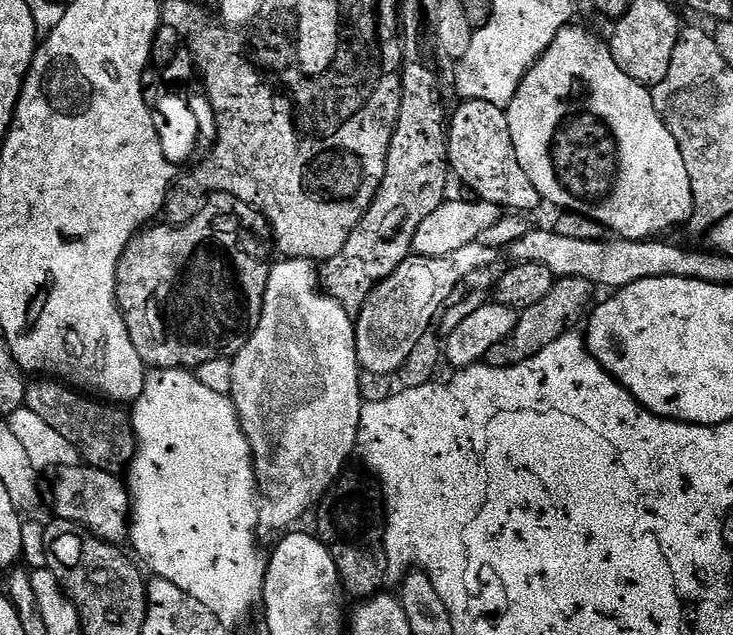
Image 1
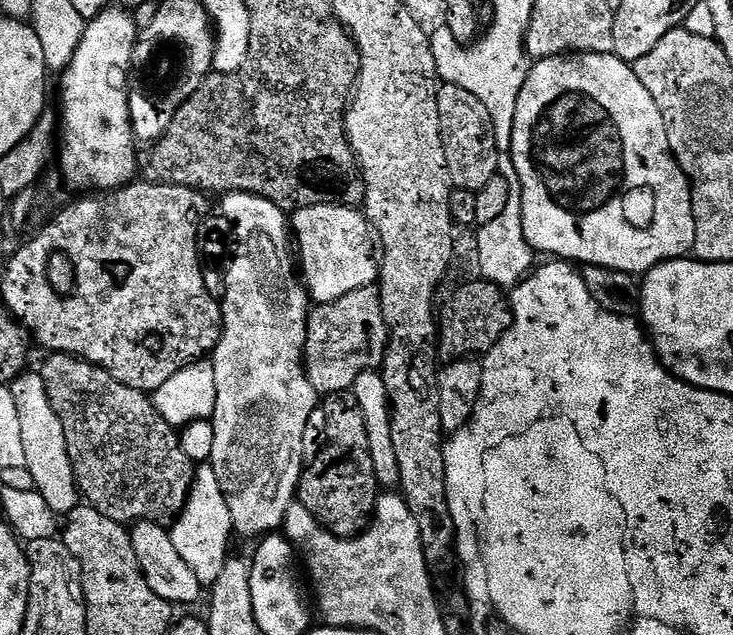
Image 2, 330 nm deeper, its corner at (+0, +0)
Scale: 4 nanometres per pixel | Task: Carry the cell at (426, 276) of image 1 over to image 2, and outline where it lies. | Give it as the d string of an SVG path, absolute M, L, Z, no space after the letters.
M375 287L359 288L329 304L316 304L308 317L304 343L304 373L317 394L347 392L358 374L379 369L384 363L386 329Z

